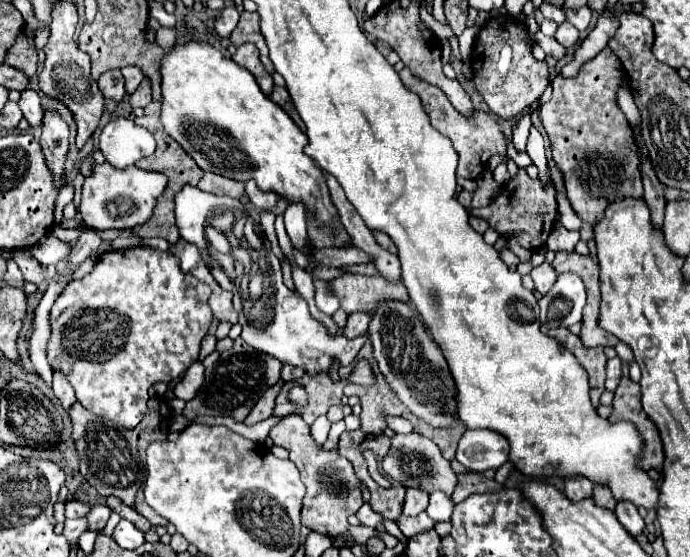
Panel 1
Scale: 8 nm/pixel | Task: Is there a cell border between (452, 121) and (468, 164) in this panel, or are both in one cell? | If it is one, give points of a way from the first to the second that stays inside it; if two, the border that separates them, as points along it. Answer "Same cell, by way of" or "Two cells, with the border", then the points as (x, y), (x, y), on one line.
Same cell, by way of (463, 143)

